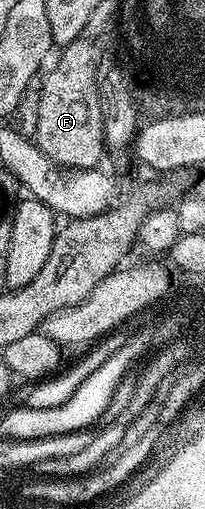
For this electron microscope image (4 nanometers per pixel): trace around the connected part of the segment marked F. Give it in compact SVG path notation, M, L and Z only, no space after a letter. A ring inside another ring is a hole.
M88 37L75 39L55 56L56 64L43 76L42 99L39 102L38 129L34 141L60 167L92 169L106 154L101 106L95 71L98 51Z

